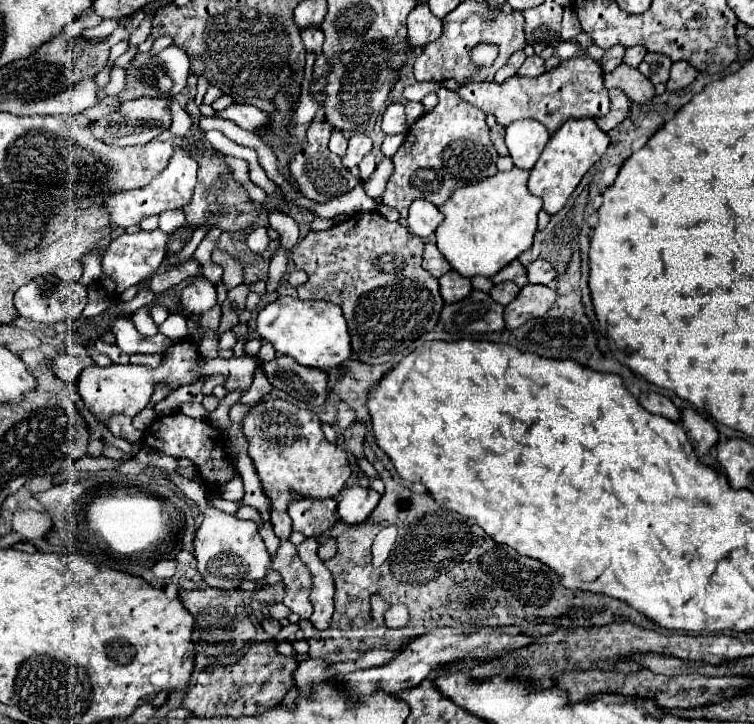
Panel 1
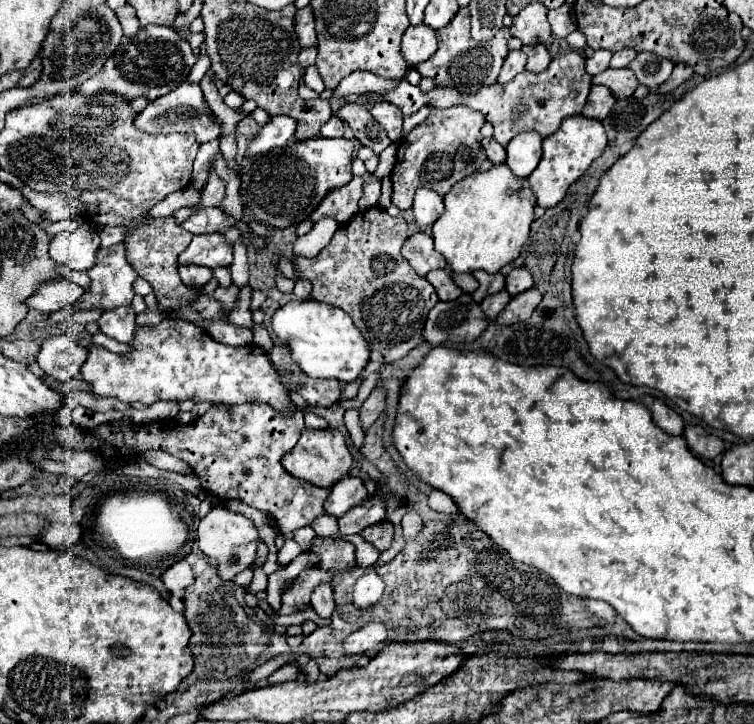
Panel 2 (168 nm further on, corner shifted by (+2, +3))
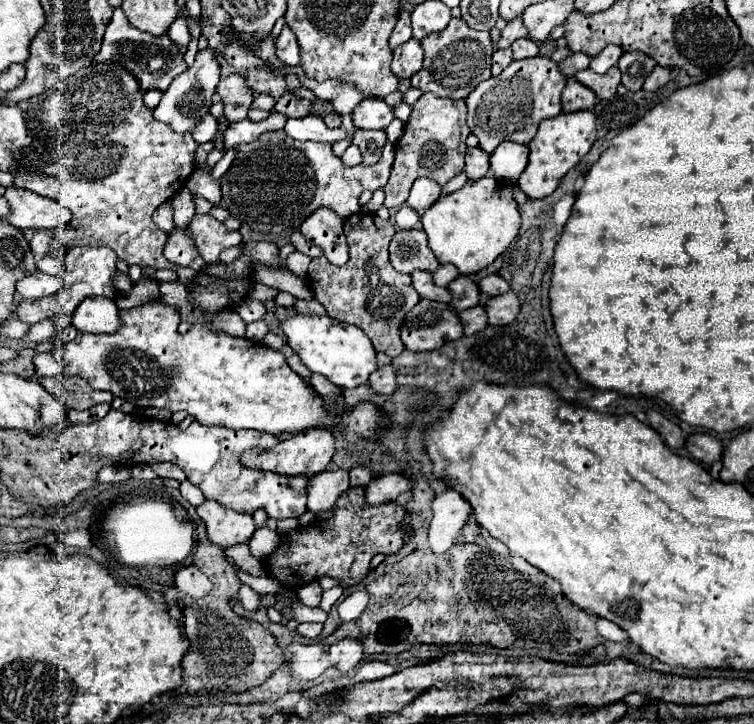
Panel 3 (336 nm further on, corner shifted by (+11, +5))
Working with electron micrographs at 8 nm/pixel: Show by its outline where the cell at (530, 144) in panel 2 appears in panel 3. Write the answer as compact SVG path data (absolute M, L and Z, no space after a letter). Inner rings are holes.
M511 140L501 142L491 154L491 170L495 172L495 178L515 182L527 166L527 156L529 148L525 144L517 144Z

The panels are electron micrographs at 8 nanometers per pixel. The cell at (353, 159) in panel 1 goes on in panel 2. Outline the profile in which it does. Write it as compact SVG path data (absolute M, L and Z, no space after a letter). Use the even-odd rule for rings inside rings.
M308 138L294 146L274 148L258 156L240 174L240 194L244 206L268 228L288 228L300 224L316 210L330 190L346 186L352 180L354 140L348 138Z

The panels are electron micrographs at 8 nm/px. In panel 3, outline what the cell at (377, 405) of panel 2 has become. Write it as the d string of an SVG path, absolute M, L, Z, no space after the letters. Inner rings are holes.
M383 366L383 368L375 370L369 376L369 386L373 388L375 394L393 394L397 390L395 368L393 366Z

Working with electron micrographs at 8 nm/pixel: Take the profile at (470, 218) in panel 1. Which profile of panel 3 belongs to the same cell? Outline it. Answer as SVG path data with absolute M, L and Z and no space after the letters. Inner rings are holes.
M491 172L481 180L467 180L461 190L441 196L421 216L429 248L441 264L453 264L461 274L475 274L495 262L519 234L521 216L513 198L513 184L499 182Z

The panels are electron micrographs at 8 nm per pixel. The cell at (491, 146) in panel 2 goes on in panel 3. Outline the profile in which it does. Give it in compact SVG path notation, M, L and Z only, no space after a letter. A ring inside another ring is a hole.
M479 146L467 148L467 158L465 158L465 172L471 180L479 180L485 174L489 174L489 154L481 150Z

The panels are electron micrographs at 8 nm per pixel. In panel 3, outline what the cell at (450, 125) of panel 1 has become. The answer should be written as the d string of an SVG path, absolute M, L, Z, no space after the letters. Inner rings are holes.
M423 94L415 104L409 120L405 122L403 136L395 144L395 162L391 168L389 182L385 186L385 206L401 208L409 196L411 184L425 176L439 186L447 184L457 176L465 166L467 136L471 134L467 126L467 104L465 100L449 100L429 94Z

